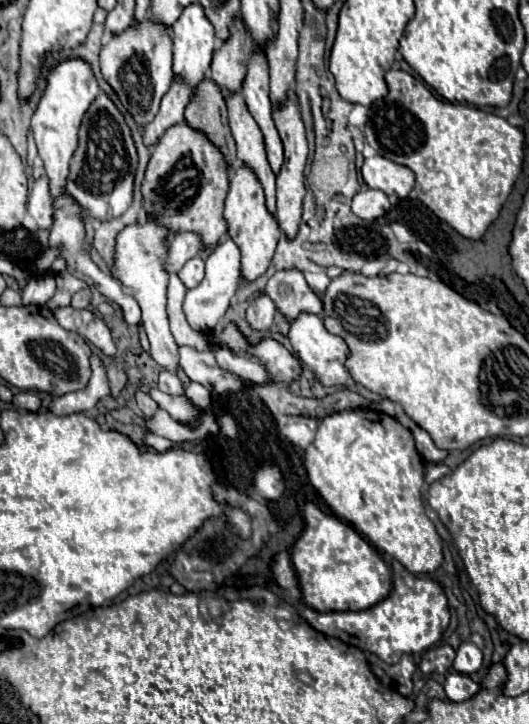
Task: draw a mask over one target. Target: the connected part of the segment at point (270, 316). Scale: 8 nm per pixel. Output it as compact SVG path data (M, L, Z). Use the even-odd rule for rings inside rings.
M258 296L252 300L252 304L248 306L248 312L246 312L246 320L250 322L250 326L258 332L264 332L272 326L274 322L274 314L276 314L276 308L272 304L272 300L268 296Z

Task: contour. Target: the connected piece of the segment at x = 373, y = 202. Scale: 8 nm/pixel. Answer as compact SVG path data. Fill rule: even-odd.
M382 190L358 192L352 200L352 212L362 220L376 220L390 210L390 200Z

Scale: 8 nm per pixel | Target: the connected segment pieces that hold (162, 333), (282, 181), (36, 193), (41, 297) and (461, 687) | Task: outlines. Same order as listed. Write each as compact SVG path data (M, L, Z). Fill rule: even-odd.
M144 220L144 224L126 226L116 238L116 262L112 268L112 276L118 278L122 284L134 288L134 298L142 308L142 326L148 334L152 358L168 372L176 374L180 368L178 344L170 332L168 318L166 318L166 284L168 274L164 270L166 260L166 236L168 230L154 224L152 220Z
M290 98L282 110L272 112L276 128L280 132L280 138L284 142L284 164L280 168L280 174L276 176L276 198L278 198L278 210L276 210L276 220L280 230L286 234L286 238L294 238L298 234L298 226L302 222L302 200L306 196L304 188L304 166L306 166L306 156L308 156L308 144L306 144L306 134L304 134L304 124L300 118L298 102L296 98Z
M42 176L32 184L28 194L28 214L36 220L40 230L52 226L52 198L48 192L48 178Z
M44 276L44 278L30 278L30 282L26 284L24 288L24 294L22 294L22 300L24 304L46 304L52 294L56 290L56 282L52 276Z
M460 672L448 674L448 678L444 682L444 692L450 702L470 700L474 694L478 694L478 690L480 690L478 682L474 682L468 674L460 674Z

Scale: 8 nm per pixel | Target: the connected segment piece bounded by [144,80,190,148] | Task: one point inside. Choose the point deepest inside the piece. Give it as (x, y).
(173, 105)

